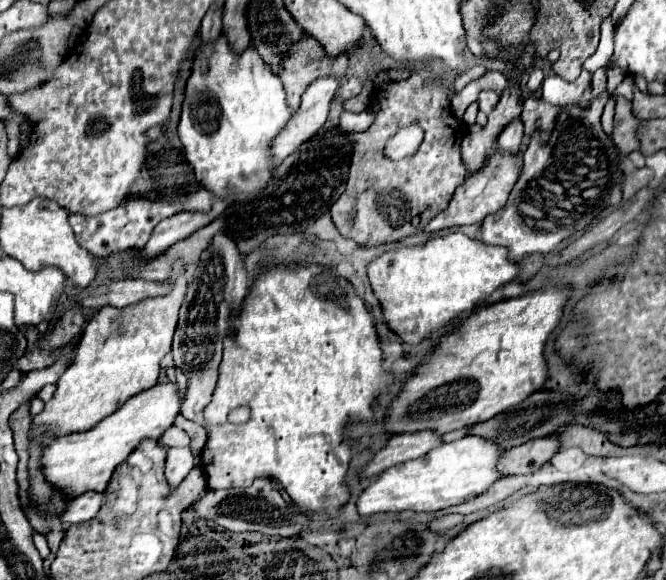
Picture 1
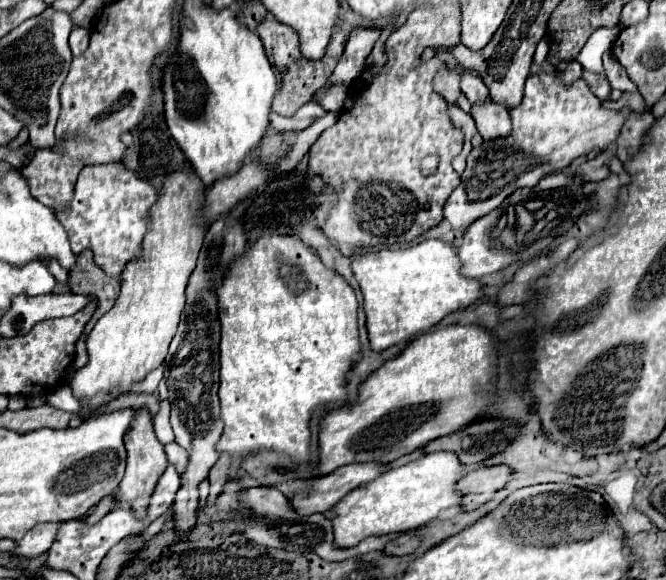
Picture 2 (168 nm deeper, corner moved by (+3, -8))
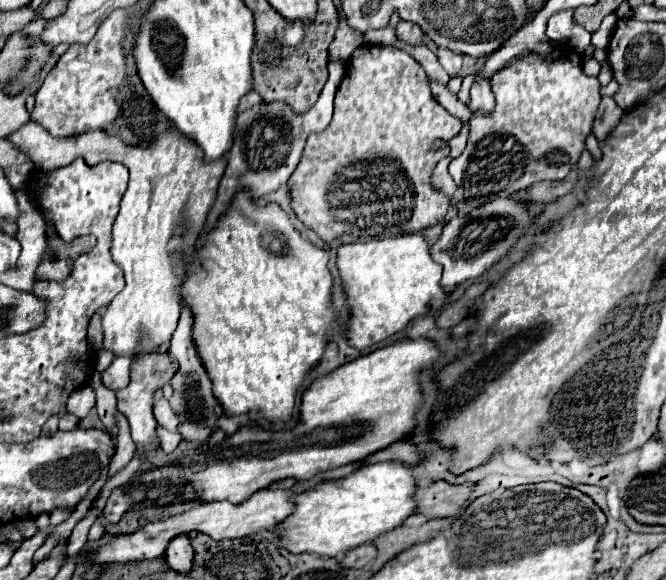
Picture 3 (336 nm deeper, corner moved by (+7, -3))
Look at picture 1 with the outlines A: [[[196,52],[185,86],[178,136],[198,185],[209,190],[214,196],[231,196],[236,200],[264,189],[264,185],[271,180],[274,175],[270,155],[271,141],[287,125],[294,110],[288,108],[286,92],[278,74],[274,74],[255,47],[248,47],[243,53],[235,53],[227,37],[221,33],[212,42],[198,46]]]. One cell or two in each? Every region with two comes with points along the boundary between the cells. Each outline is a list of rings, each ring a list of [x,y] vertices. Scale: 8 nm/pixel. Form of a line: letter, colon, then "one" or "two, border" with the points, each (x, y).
A: one

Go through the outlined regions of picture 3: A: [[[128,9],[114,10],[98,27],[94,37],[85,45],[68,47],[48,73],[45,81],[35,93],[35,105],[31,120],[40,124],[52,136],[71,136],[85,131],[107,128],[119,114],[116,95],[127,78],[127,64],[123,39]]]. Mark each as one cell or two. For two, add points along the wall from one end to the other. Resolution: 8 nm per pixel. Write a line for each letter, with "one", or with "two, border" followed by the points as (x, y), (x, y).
A: one

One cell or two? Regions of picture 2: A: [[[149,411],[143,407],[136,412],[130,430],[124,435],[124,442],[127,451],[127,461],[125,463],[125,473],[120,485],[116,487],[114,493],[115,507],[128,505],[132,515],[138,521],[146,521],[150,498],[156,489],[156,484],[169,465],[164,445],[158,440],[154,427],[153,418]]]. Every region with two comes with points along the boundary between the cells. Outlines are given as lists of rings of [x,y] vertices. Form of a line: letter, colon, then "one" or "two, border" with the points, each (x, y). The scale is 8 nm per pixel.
A: one

